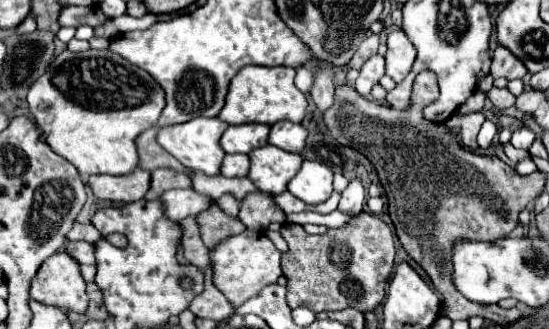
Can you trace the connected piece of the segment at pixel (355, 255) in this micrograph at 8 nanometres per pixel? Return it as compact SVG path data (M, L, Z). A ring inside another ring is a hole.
M363 212L345 226L321 236L307 234L299 224L283 224L281 236L289 244L281 266L289 280L287 302L291 308L307 306L315 312L325 312L353 306L361 312L371 312L381 304L387 280L393 272L395 242L391 228L379 216Z

